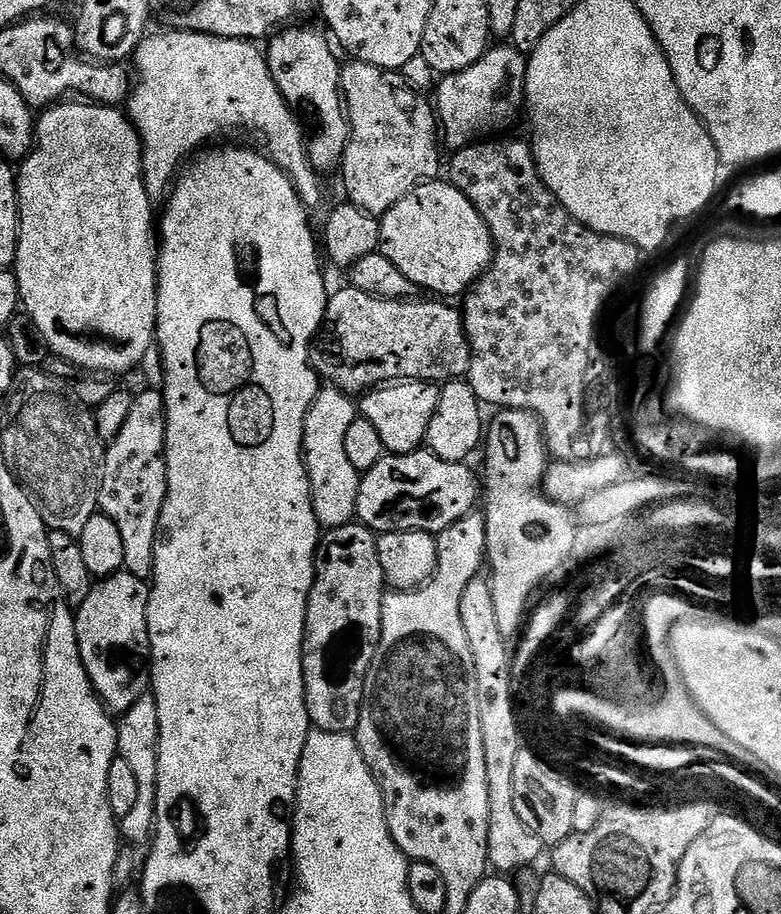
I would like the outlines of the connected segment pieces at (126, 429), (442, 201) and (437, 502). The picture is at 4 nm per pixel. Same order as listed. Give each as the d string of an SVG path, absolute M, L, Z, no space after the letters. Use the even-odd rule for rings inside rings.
M152 386L145 389L145 392L135 393L126 424L107 445L100 477L99 511L114 521L122 533L122 546L126 546L126 571L148 582L154 570L154 546L168 493L168 463L164 457L164 393Z
M436 178L431 182L419 183L389 212L379 217L378 251L390 258L390 262L394 262L394 266L398 266L398 270L402 270L402 274L406 274L406 278L410 278L410 282L417 289L425 288L428 291L425 293L435 294L440 298L460 298L491 266L494 245L486 222L480 217L470 198L466 198L466 194L462 194L450 182L444 181L443 184L441 180Z
M417 450L406 454L386 454L370 471L360 478L360 489L356 504L355 519L365 524L377 534L385 532L431 532L438 534L446 526L454 526L463 516L469 516L477 507L476 499L481 499L482 484L467 463L442 462L427 450Z

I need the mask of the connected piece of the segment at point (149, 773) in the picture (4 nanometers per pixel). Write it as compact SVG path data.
M149 694L140 698L118 720L116 747L119 759L125 760L138 777L138 802L134 810L130 810L130 814L119 817L118 820L121 837L127 843L129 840L132 844L147 845L156 826L156 775L158 774L159 746L158 702L155 696Z

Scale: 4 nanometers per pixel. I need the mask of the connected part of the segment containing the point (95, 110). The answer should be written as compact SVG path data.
M61 102L52 105L51 108L43 109L39 113L36 125L36 143L32 152L22 161L18 168L16 177L16 199L20 205L20 241L16 247L16 262L14 265L14 275L18 286L20 287L20 303L26 309L26 315L34 322L34 326L38 326L38 330L46 338L49 349L53 353L56 352L68 364L76 364L93 374L116 374L112 372L128 372L131 368L139 369L143 365L146 358L146 350L154 347L156 338L156 319L158 318L158 290L156 289L156 258L158 255L158 236L154 231L154 216L152 220L152 211L154 205L152 200L146 194L146 186L144 185L144 143L140 140L140 133L133 126L132 121L119 107L109 106L106 104L93 104L91 102L72 102L76 104L68 104L69 102Z

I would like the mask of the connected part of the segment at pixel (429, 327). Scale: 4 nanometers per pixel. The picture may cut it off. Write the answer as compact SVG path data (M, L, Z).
M345 286L341 292L333 291L328 298L328 308L324 311L322 336L328 339L328 344L336 356L329 358L328 369L322 372L323 379L331 387L339 388L344 393L364 394L377 386L387 386L405 380L447 382L467 377L470 346L468 336L464 333L461 309L451 308L448 305L451 303L441 302L436 298L416 299L383 300L351 286Z

